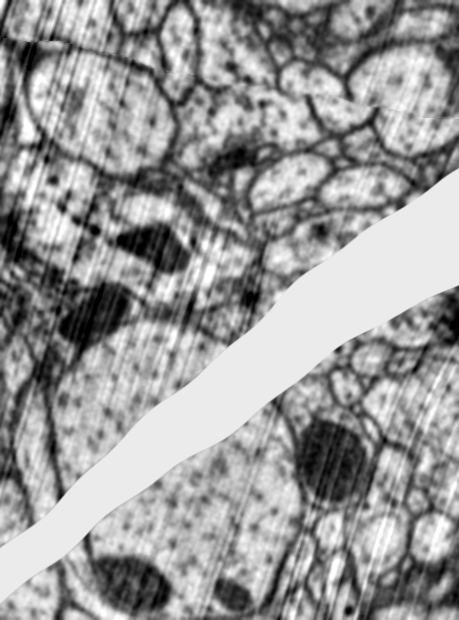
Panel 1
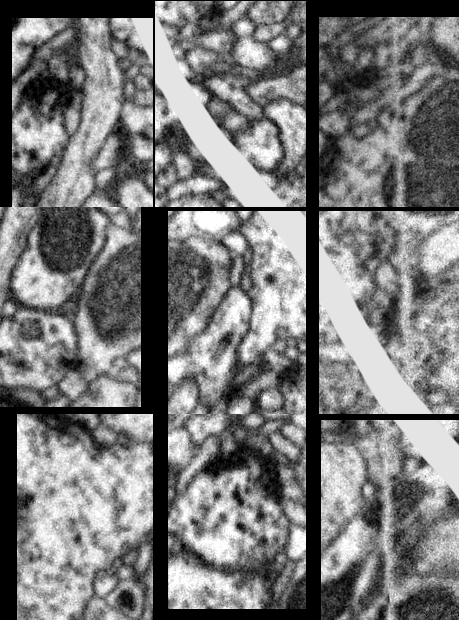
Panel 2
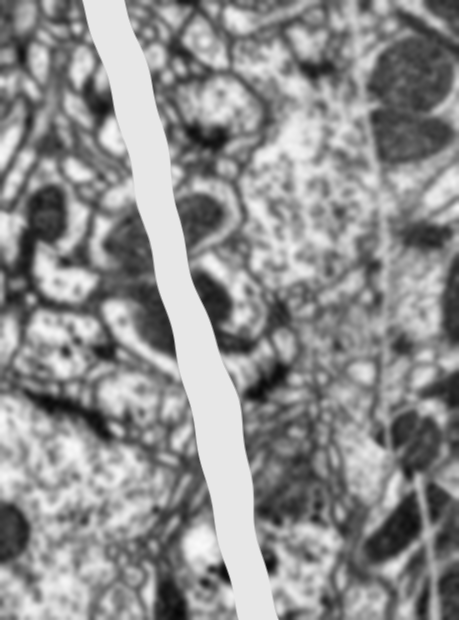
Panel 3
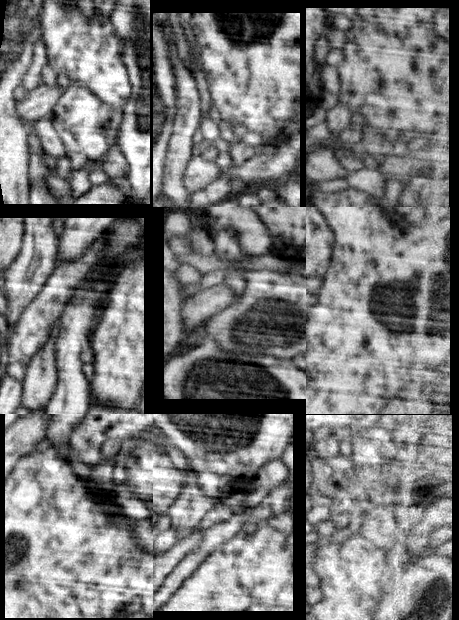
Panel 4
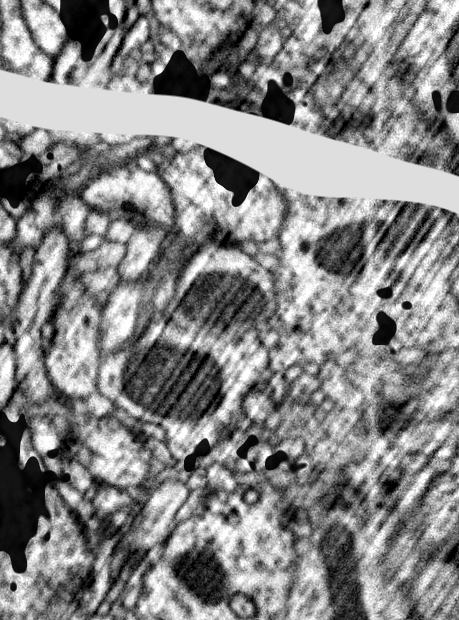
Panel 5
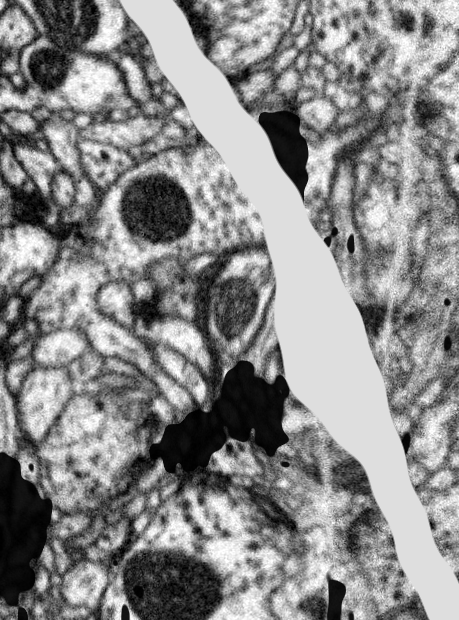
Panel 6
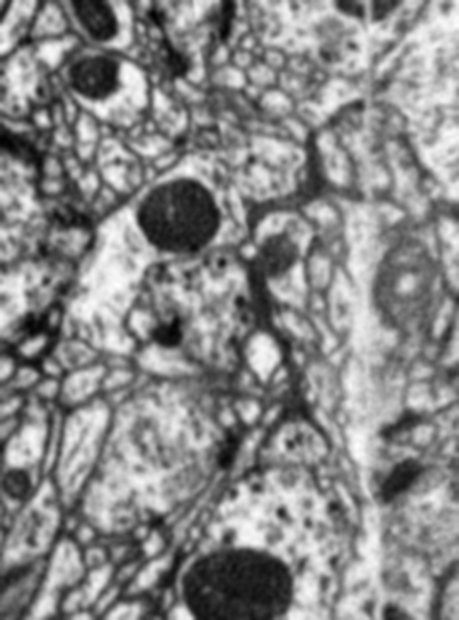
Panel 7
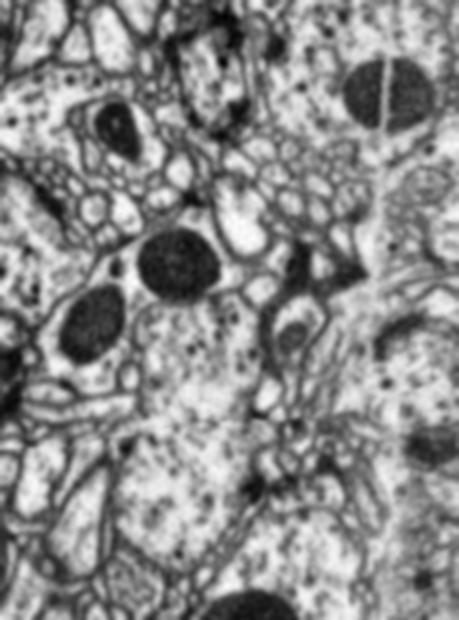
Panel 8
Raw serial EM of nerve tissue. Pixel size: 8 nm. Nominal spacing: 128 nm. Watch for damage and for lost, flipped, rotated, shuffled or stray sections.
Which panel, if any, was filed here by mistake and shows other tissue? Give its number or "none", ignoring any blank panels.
1

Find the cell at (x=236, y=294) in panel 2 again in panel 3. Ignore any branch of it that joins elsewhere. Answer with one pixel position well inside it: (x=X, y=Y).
(x=212, y=306)

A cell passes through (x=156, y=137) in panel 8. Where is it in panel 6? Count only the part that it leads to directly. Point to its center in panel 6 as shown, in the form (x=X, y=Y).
(x=60, y=80)

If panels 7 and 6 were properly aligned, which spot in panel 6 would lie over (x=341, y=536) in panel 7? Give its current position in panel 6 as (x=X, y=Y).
(x=294, y=544)

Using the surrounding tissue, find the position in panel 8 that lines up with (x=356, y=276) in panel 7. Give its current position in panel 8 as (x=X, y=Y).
(x=353, y=372)

